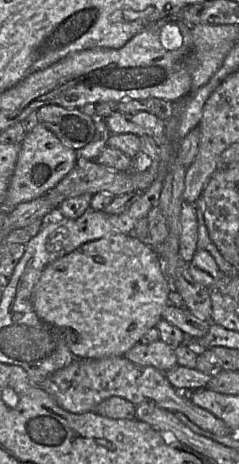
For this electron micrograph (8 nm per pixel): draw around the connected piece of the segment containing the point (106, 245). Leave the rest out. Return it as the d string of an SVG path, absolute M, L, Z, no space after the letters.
M117 234L81 245L51 262L33 290L37 316L57 327L76 358L124 356L162 319L172 287L156 251L136 236Z

